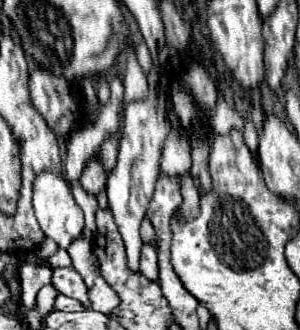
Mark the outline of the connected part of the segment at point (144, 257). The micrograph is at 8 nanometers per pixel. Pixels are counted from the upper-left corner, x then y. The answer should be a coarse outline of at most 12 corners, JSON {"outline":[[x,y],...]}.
{"outline":[[144,244],[140,250],[140,272],[156,280],[156,246]]}

